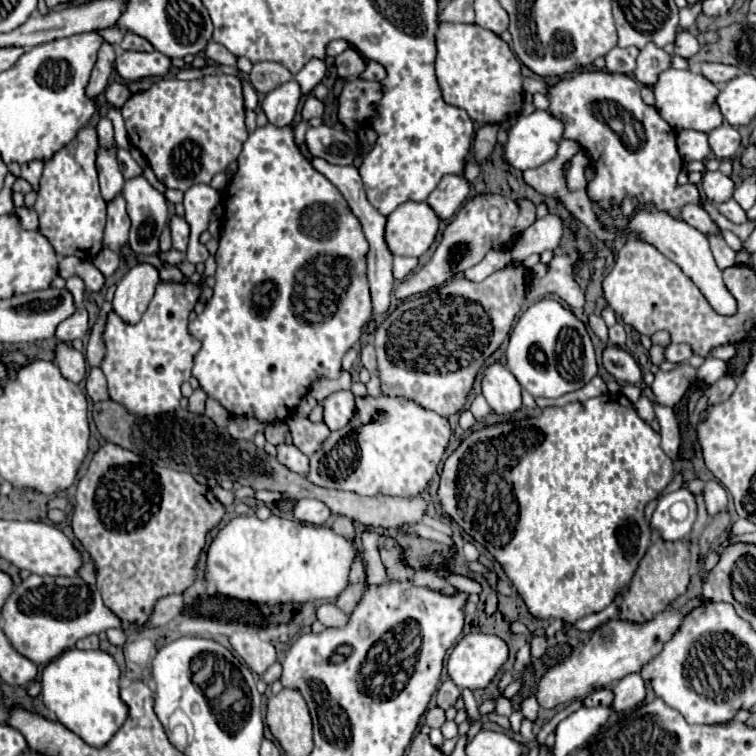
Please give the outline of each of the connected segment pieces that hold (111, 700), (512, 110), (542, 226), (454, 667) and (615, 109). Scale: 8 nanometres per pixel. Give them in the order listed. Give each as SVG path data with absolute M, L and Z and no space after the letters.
M70 648L42 672L44 704L68 730L78 734L86 744L100 748L116 734L128 716L128 706L118 694L118 680L120 668L108 652Z
M440 24L436 48L436 78L446 104L466 110L482 124L500 124L518 116L522 106L520 64L500 36L476 24Z
M544 216L526 228L512 250L512 260L516 264L524 262L530 254L540 254L544 250L554 250L562 236L562 224L558 216Z
M466 634L448 658L448 676L464 690L486 688L508 658L508 646L498 636Z
M582 70L570 78L562 78L556 84L548 86L548 112L556 116L564 124L564 136L580 144L586 152L590 152L595 178L588 184L588 196L602 206L608 206L610 198L622 202L624 196L638 198L644 206L666 210L670 214L678 214L684 204L698 202L698 188L680 188L676 178L682 170L682 158L676 150L676 132L674 128L656 112L654 106L648 106L640 98L640 84L634 82L632 76L610 74L604 70Z

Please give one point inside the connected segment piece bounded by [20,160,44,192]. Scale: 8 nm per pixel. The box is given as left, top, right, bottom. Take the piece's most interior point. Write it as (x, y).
(31, 172)

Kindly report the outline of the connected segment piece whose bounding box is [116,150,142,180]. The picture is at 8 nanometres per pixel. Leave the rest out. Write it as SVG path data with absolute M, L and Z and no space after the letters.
M116 150L116 158L118 158L118 164L120 164L120 170L124 174L124 178L134 178L138 174L142 174L140 166L134 162L134 158L130 156L128 150Z

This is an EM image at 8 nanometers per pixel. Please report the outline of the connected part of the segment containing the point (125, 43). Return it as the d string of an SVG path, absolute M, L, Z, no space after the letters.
M132 32L124 34L124 40L122 40L120 48L122 50L138 50L138 52L154 52L154 46L148 40L144 40L144 38L140 38Z

